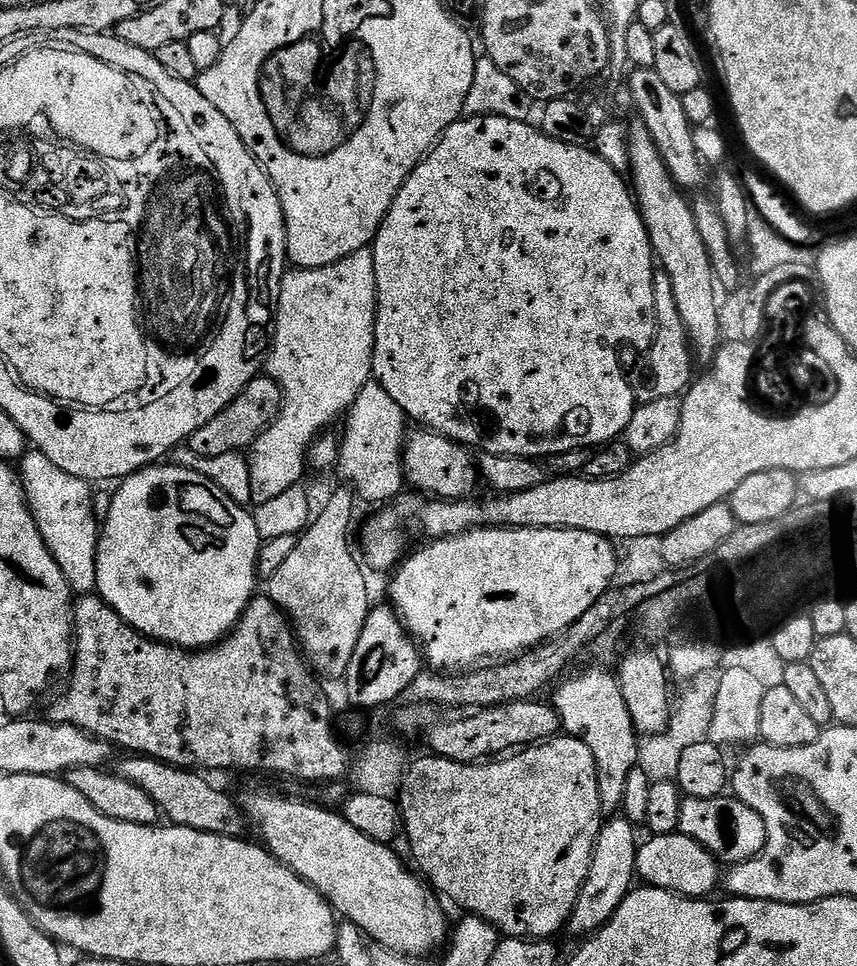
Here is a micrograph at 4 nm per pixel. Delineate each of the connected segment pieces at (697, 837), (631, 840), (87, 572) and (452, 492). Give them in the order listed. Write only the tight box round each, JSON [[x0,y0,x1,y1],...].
[[679,794,766,865],[567,818,637,938],[18,450,100,593],[404,430,478,500]]

